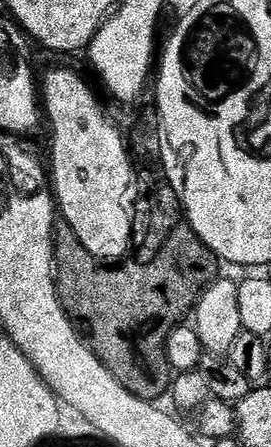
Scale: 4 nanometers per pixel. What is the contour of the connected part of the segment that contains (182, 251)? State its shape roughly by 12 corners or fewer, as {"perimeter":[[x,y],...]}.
{"perimeter":[[56,229],[58,299],[104,367],[166,397],[166,340],[219,280],[182,229],[150,269]]}

